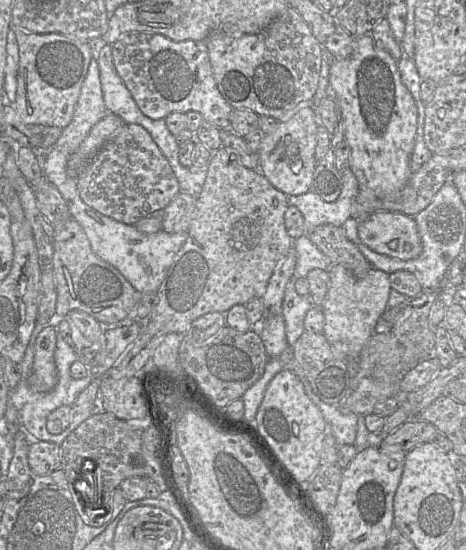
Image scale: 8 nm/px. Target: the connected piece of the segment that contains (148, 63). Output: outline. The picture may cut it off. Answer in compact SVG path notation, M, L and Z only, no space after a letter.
M132 32L112 45L114 66L144 115L165 119L173 112L196 111L218 129L230 129L233 111L221 95L205 41L176 42L162 34Z

